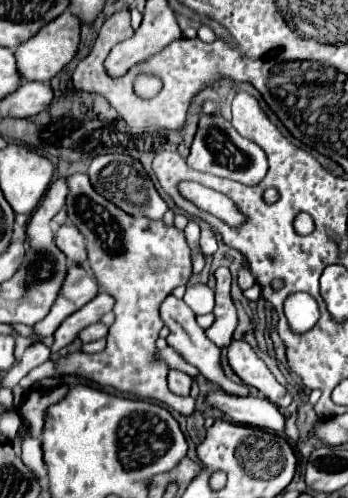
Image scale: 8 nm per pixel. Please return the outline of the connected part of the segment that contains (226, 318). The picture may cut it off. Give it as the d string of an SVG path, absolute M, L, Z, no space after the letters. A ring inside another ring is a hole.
M220 267L214 272L216 279L215 287L215 306L214 306L214 324L206 330L206 336L220 348L226 348L232 338L234 330L238 326L238 314L232 304L231 284L232 274L226 267Z

